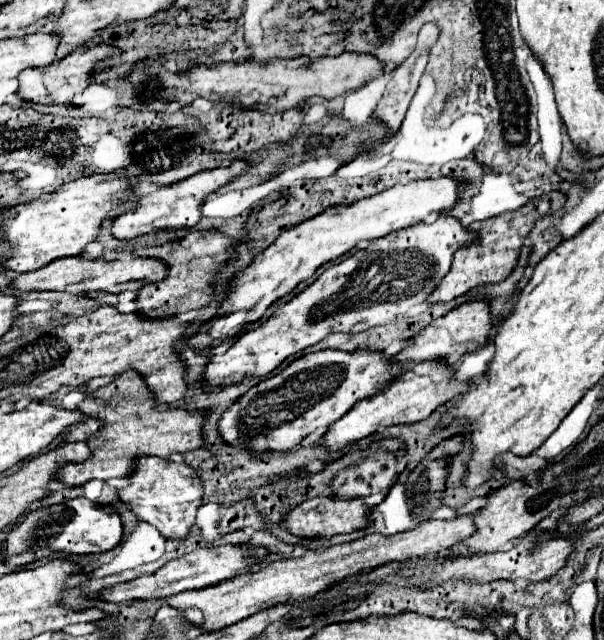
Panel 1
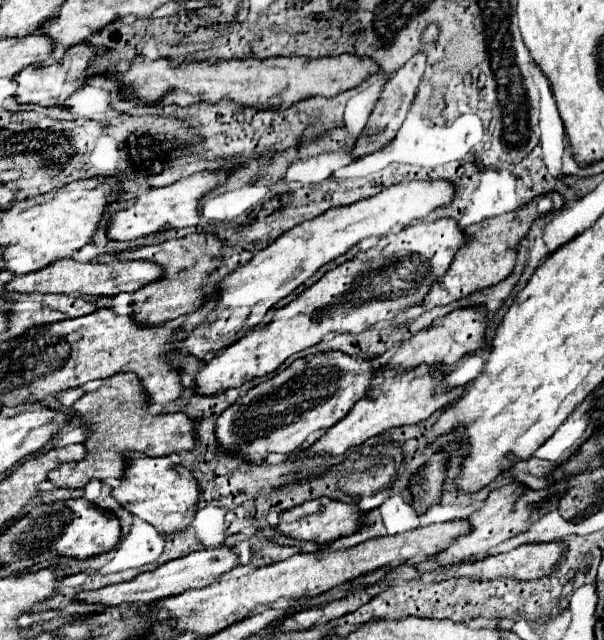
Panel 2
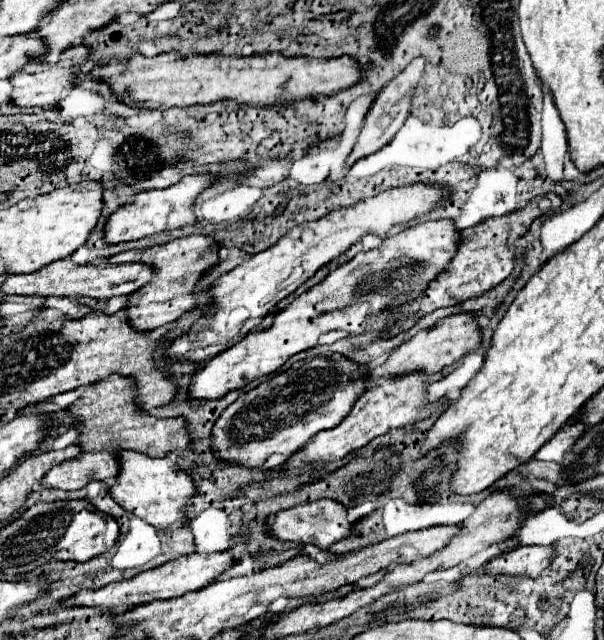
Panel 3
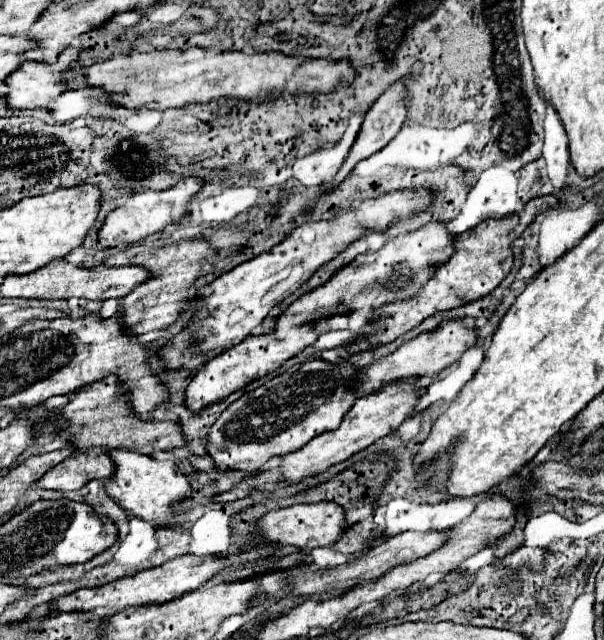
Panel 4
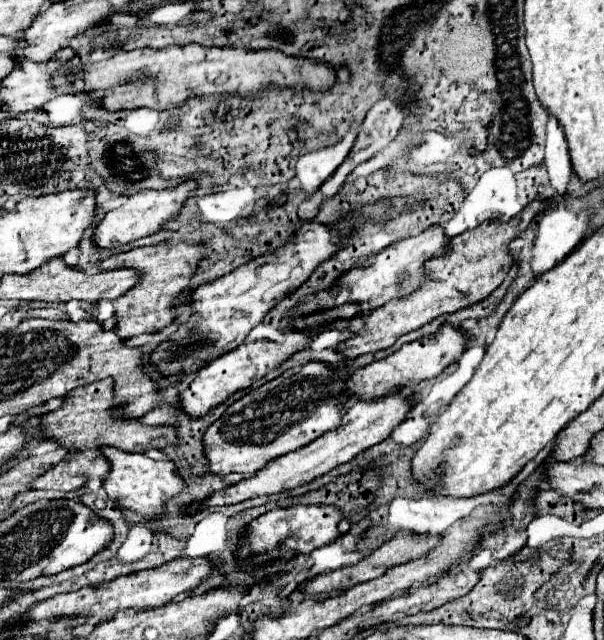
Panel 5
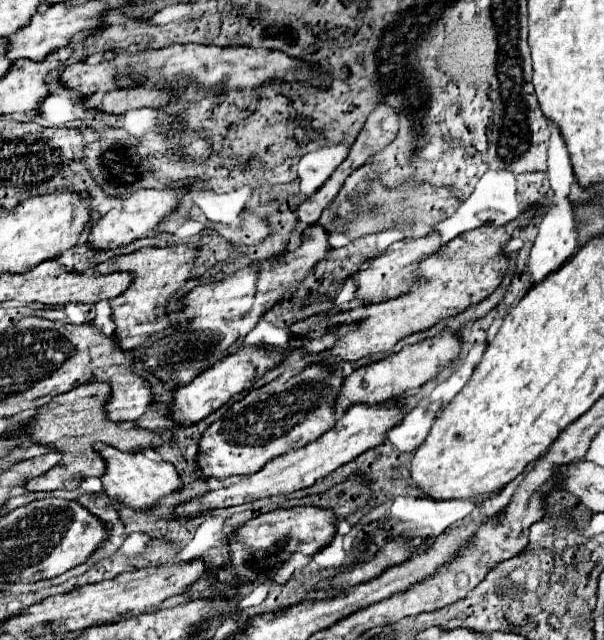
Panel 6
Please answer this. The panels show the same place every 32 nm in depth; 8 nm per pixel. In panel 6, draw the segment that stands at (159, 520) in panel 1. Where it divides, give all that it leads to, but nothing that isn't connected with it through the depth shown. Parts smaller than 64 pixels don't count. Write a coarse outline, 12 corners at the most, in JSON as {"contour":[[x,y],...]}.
{"contour":[[96,444],[102,488],[138,512],[182,490],[174,466]]}

